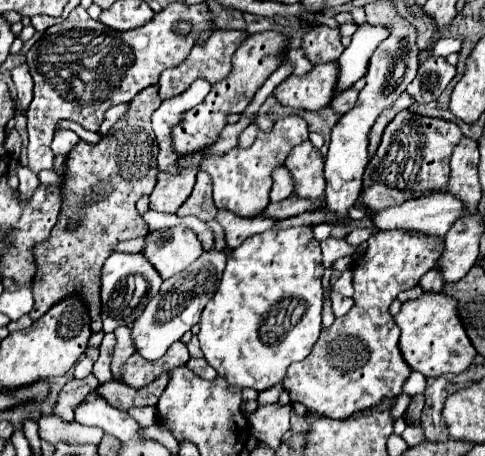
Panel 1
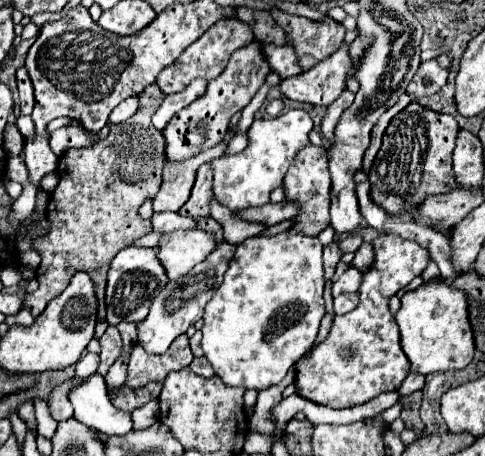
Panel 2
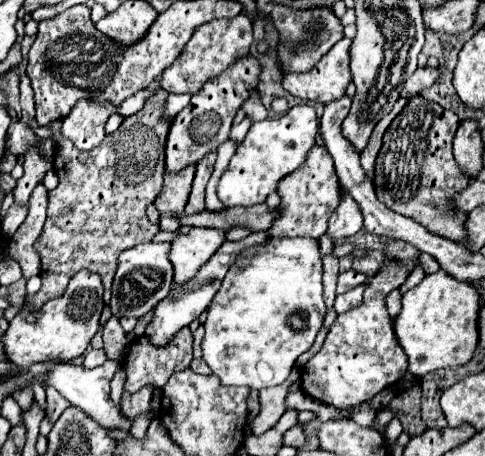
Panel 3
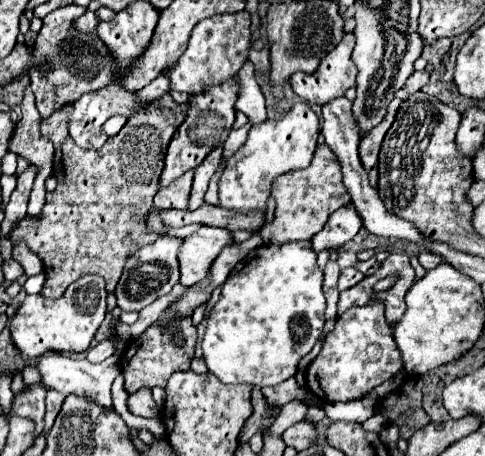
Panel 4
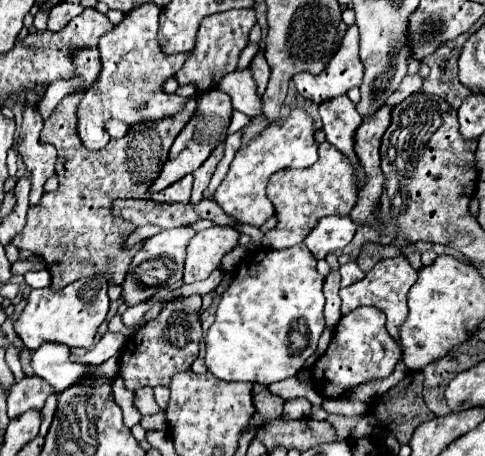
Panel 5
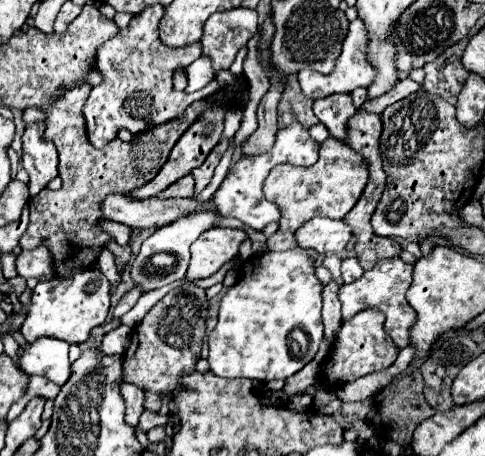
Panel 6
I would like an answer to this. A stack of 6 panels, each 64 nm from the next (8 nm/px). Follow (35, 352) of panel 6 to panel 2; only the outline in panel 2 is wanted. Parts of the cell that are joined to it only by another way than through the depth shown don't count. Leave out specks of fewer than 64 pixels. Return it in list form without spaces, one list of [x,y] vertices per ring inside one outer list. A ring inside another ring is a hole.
[[[94,372],[80,384],[74,384],[68,390],[68,398],[74,406],[74,416],[82,424],[100,430],[102,434],[116,436],[124,436],[132,430],[130,416],[112,404],[106,378],[102,374]]]

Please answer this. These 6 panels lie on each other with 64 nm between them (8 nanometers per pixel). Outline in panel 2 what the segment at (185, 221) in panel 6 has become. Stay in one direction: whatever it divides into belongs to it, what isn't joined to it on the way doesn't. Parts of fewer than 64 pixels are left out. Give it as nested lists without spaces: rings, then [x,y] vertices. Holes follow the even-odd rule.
[[[128,246],[120,250],[108,272],[108,288],[106,288],[106,318],[108,324],[118,324],[122,318],[128,322],[140,322],[146,318],[152,300],[160,290],[164,290],[164,284],[168,284],[166,270],[158,258],[160,248],[144,248],[144,246]]]

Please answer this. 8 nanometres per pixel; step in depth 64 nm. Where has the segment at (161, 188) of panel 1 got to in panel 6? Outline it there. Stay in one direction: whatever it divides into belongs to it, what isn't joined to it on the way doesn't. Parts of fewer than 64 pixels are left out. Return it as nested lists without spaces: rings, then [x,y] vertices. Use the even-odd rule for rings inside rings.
[[[188,174],[188,176],[184,176],[184,178],[180,178],[178,182],[174,182],[168,190],[162,190],[160,194],[158,194],[158,198],[176,198],[176,196],[180,196],[180,198],[190,198],[194,194],[194,178]]]

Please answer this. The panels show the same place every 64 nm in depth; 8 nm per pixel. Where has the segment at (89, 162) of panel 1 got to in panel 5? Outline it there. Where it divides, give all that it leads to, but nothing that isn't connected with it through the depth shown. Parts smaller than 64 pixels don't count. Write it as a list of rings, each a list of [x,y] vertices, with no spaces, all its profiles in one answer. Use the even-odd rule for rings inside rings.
[[[84,92],[64,96],[52,116],[44,122],[42,140],[54,144],[58,150],[56,176],[60,186],[55,192],[44,192],[40,204],[30,206],[22,234],[12,240],[20,250],[36,252],[46,260],[48,272],[52,274],[52,288],[56,290],[92,274],[102,274],[116,284],[124,282],[130,260],[140,244],[128,252],[122,250],[126,236],[134,228],[124,220],[114,220],[114,216],[110,216],[110,204],[114,198],[150,198],[148,186],[158,178],[168,160],[172,142],[196,112],[196,102],[190,100],[184,106],[184,112],[178,112],[172,120],[160,120],[156,130],[148,128],[150,124],[144,124],[144,140],[140,128],[130,128],[128,148],[124,140],[111,139],[103,150],[92,152],[78,138],[76,110],[82,98]]]

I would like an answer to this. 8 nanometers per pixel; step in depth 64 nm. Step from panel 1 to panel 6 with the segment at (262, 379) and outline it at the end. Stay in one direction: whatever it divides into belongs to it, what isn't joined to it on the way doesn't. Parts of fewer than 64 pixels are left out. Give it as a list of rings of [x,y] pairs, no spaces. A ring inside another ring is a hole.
[[[296,246],[286,252],[266,252],[262,256],[248,258],[242,268],[238,282],[222,296],[218,324],[208,336],[210,356],[208,364],[216,376],[226,378],[256,378],[262,382],[288,378],[302,370],[318,352],[318,346],[324,336],[322,328],[322,284],[314,276],[314,262],[306,252]]]

